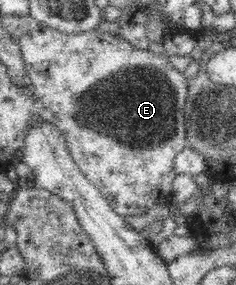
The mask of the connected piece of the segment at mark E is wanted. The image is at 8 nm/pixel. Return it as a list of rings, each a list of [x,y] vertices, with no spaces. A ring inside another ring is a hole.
[[[39,23],[36,29],[19,38],[21,55],[25,59],[27,75],[31,81],[32,91],[35,101],[41,102],[41,107],[45,107],[55,113],[50,122],[65,136],[68,148],[75,164],[80,172],[99,189],[99,192],[107,199],[111,208],[122,217],[143,216],[147,214],[155,204],[163,204],[171,200],[172,187],[175,178],[175,158],[182,152],[188,144],[187,130],[185,127],[185,106],[188,92],[188,79],[185,74],[177,71],[169,62],[169,54],[154,53],[149,49],[135,48],[127,39],[116,34],[91,30],[81,33],[66,33],[51,28],[45,23]]]

